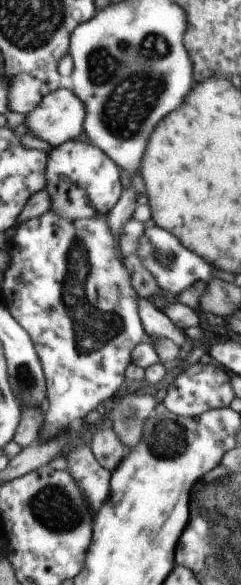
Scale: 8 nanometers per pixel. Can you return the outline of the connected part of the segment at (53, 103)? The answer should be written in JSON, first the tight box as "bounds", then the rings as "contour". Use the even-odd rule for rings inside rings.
{"bounds":[26,88,87,147],"contour":[[[61,88],[49,94],[42,105],[26,114],[26,126],[37,138],[59,147],[84,137],[87,104],[74,90]]]}

